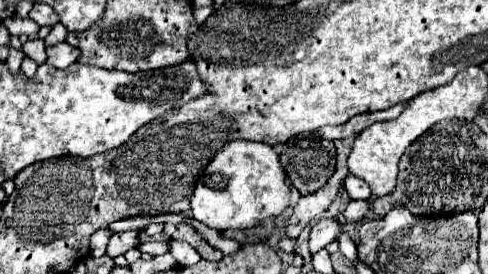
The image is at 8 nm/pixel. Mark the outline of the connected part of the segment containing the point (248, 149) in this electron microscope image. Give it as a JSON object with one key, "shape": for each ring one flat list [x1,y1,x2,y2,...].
{"shape":[[248,140,228,142,222,148,222,152,218,152,214,156,214,160,206,166,206,170,200,176,200,180,196,182,194,194,190,198,192,218,196,218,198,222,202,222,214,230,252,228,264,218,282,214,288,208,288,204,290,204,290,186,286,184,286,174,278,160,278,154,272,150,272,146,268,146,264,142,248,142]]}

